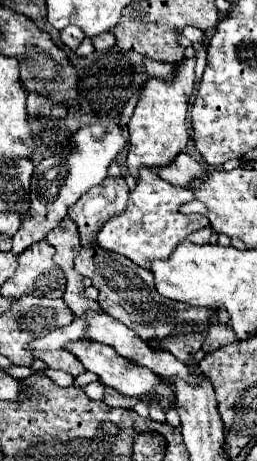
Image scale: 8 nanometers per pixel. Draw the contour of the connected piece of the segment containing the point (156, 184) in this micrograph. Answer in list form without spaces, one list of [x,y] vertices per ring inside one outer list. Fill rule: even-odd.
[[[142,167],[138,173],[138,183],[130,191],[128,205],[124,213],[112,215],[106,225],[98,233],[98,245],[108,251],[116,251],[140,267],[150,267],[152,259],[166,259],[176,243],[184,241],[190,231],[208,227],[208,219],[204,215],[182,215],[178,207],[192,199],[192,191],[184,187],[170,185],[160,179],[158,173],[150,167]]]

